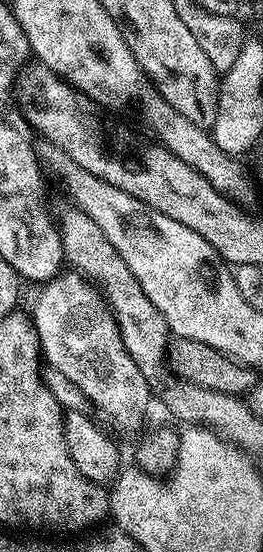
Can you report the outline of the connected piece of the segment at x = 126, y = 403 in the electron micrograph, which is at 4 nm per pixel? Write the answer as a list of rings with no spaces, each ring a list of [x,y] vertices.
[[[59,275],[53,277],[50,281],[45,282],[41,286],[42,294],[38,297],[38,302],[34,305],[34,313],[32,312],[32,320],[34,323],[34,330],[38,333],[38,344],[40,346],[41,356],[44,358],[50,369],[55,369],[60,371],[61,374],[68,379],[70,383],[74,383],[76,387],[83,393],[85,400],[89,402],[90,405],[94,404],[98,408],[97,416],[103,417],[106,421],[111,421],[116,428],[122,429],[142,408],[146,405],[146,400],[150,397],[150,389],[152,389],[151,382],[144,379],[144,375],[140,371],[140,367],[136,367],[136,363],[132,363],[132,355],[128,355],[128,351],[124,347],[124,339],[120,335],[118,330],[118,324],[114,321],[114,317],[110,314],[110,306],[106,303],[106,298],[102,296],[101,292],[87,278],[81,275],[69,275],[70,277],[65,277],[65,275]]]

